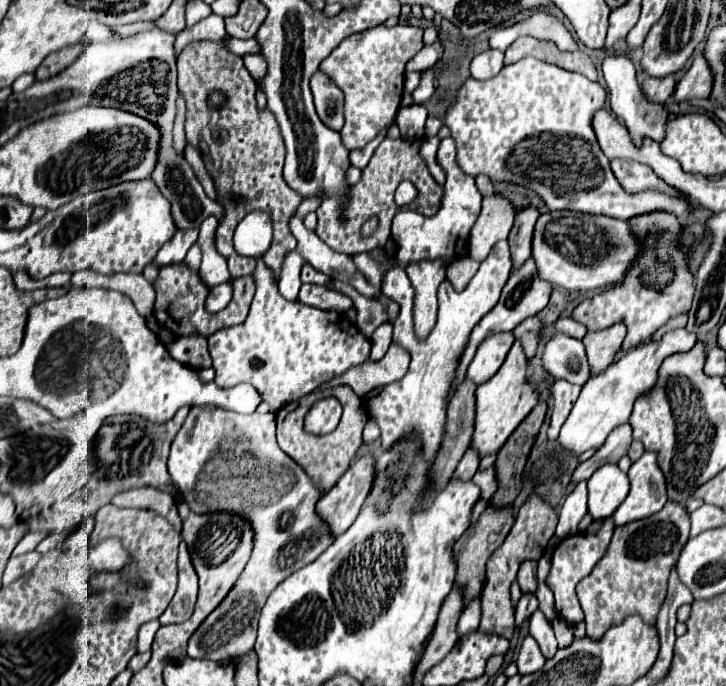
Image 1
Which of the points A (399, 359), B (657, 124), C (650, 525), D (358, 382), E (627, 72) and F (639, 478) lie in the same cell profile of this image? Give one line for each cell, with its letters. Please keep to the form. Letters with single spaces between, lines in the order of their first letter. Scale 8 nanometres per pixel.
A D
B E
C
F

